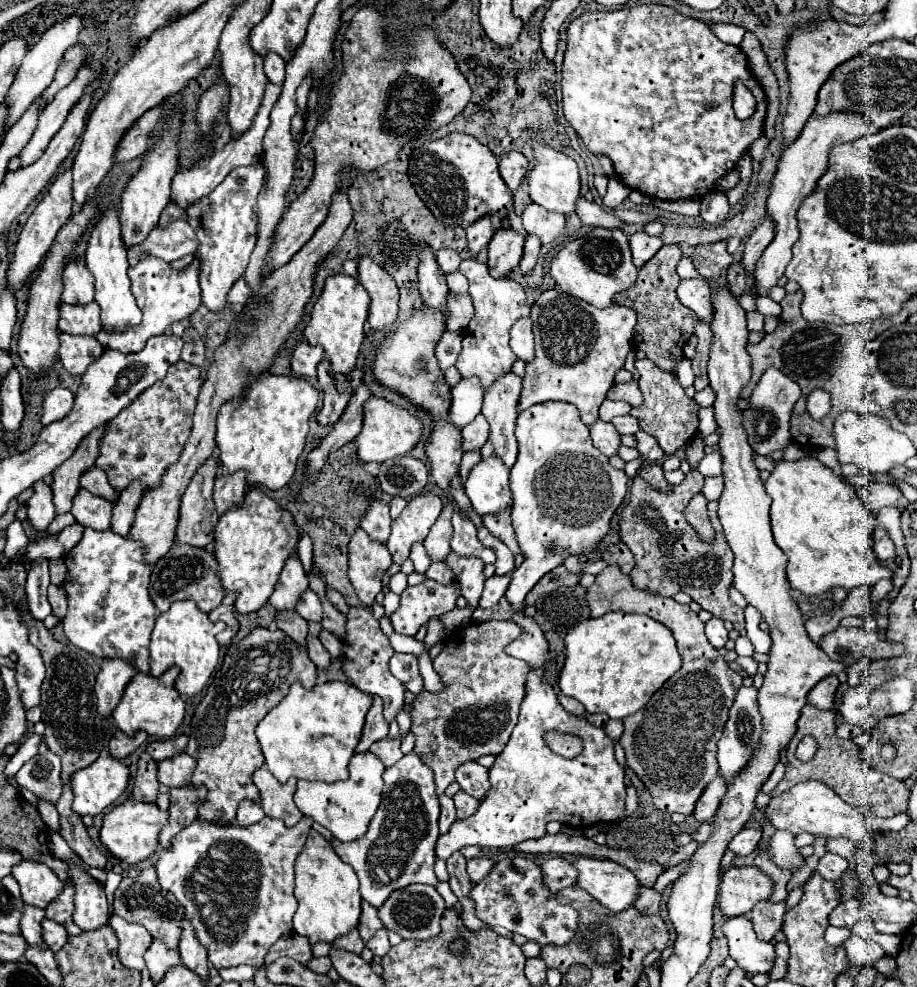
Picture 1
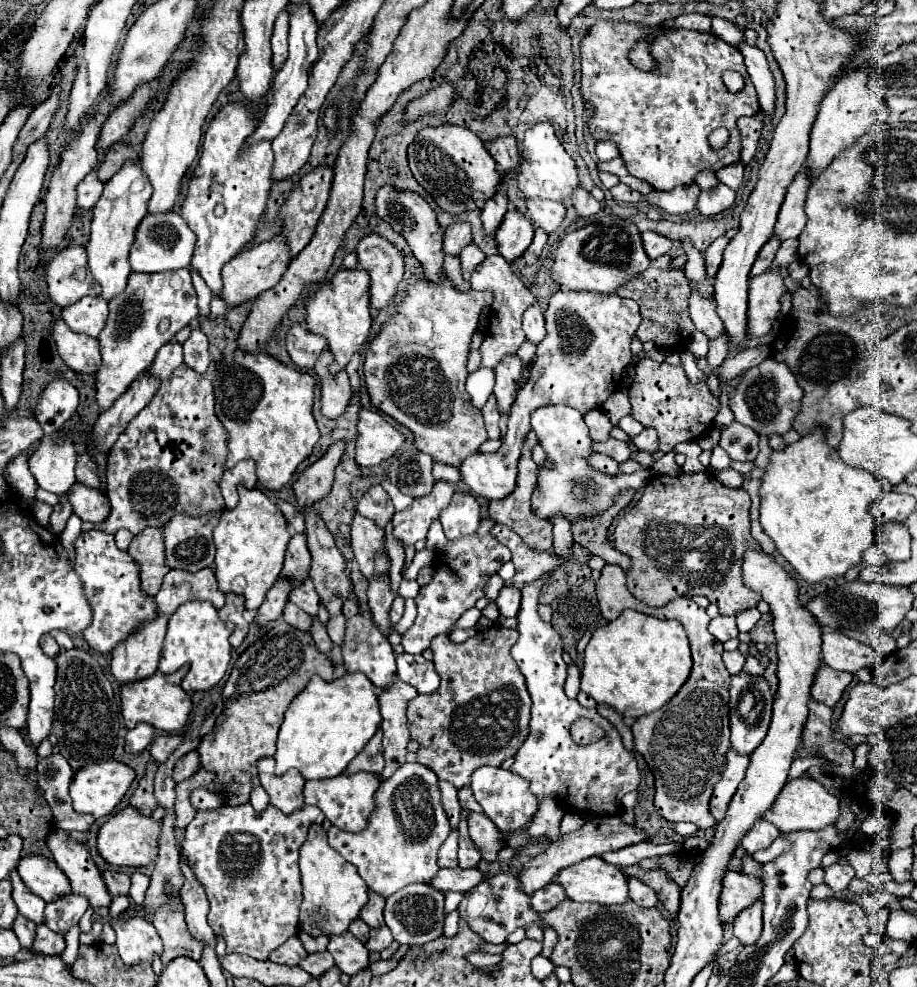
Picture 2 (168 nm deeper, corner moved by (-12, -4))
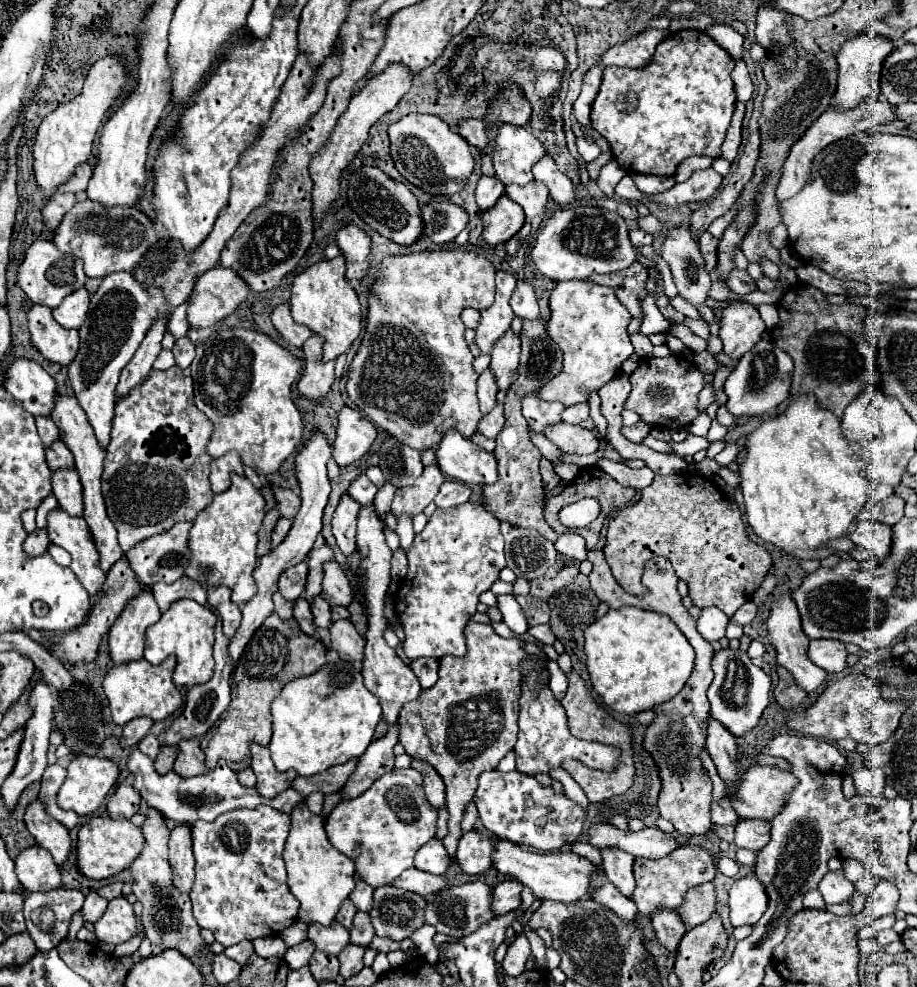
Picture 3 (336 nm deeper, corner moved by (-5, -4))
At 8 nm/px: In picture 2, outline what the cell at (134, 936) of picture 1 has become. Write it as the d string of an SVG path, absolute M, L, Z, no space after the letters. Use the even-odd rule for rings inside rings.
M133 917L127 923L113 923L117 933L117 949L125 963L153 963L155 957L161 957L163 943L155 931L155 927L143 917Z

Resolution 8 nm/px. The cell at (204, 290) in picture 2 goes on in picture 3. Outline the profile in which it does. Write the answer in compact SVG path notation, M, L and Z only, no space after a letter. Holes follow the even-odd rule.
M184 303L184 305L180 305L180 307L172 313L170 323L168 323L168 331L174 335L174 339L180 339L182 335L186 335L188 327L190 327L190 325L186 323L186 303Z

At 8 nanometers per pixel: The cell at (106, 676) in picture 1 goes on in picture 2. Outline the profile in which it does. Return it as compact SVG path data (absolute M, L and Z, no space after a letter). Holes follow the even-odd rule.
M159 615L149 627L141 627L137 635L131 635L111 651L111 673L119 685L141 681L157 671L165 627L167 617Z

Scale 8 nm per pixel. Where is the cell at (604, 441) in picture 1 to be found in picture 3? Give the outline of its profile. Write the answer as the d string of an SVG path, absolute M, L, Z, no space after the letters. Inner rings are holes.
M576 403L576 405L570 405L562 411L562 421L574 423L574 425L578 425L580 421L584 421L588 417L590 417L588 415L588 403Z

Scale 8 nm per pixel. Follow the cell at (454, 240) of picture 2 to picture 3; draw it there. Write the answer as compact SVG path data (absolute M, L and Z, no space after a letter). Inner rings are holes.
M430 197L428 203L420 205L424 235L434 243L450 243L466 227L468 213L444 197Z

